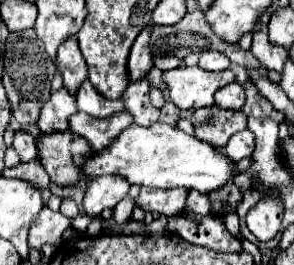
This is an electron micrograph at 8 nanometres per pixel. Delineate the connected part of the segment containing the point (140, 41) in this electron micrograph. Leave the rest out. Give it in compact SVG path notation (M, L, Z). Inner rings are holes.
M149 23L135 39L133 47L131 47L131 55L129 55L129 61L127 61L127 69L129 69L129 75L131 75L131 81L139 79L141 75L147 75L149 69L153 67L153 55L151 55L151 49L149 49L149 27L153 23Z

